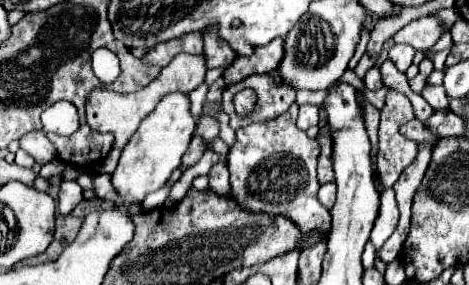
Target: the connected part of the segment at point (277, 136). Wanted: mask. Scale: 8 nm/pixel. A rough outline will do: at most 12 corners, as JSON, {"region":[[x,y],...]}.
{"region":[[298,104],[236,132],[232,198],[328,232]]}

